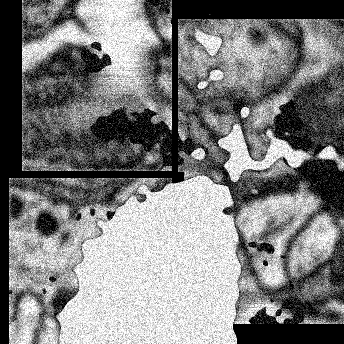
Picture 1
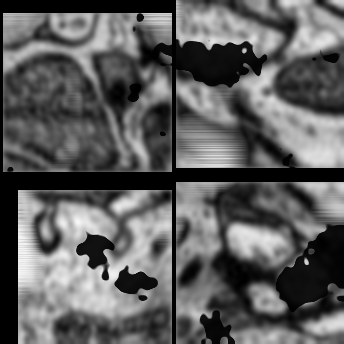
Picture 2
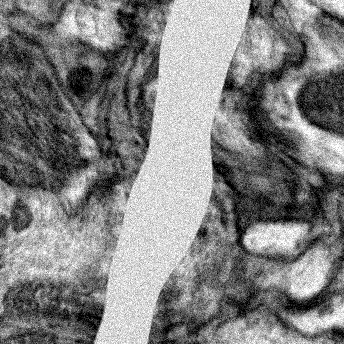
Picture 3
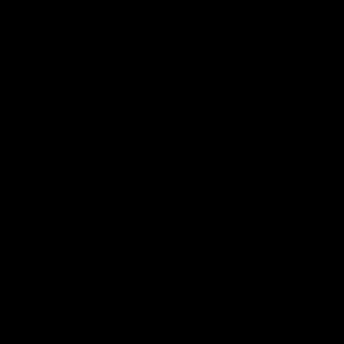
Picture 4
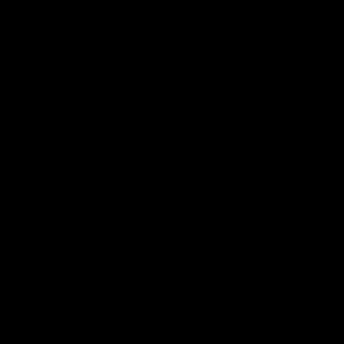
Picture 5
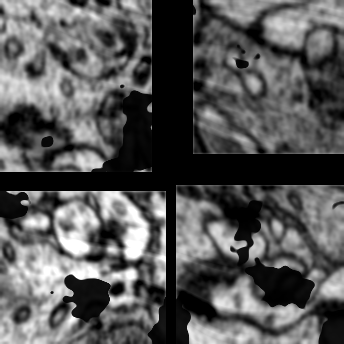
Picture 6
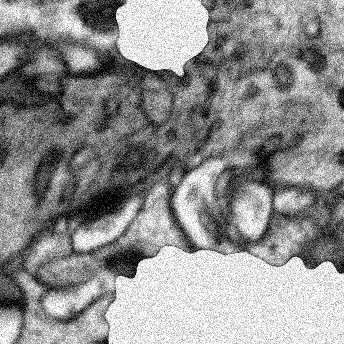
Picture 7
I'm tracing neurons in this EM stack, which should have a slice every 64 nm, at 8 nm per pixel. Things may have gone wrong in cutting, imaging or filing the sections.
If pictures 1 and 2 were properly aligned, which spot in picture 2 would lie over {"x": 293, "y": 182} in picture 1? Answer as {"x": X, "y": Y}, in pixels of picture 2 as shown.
{"x": 276, "y": 213}

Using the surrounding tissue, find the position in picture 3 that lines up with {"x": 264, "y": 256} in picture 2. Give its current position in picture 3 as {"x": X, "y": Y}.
{"x": 281, "y": 251}

